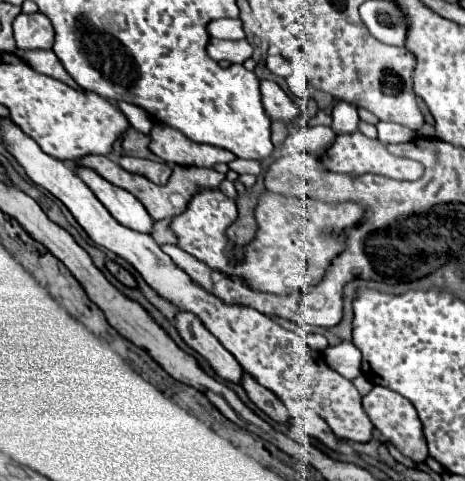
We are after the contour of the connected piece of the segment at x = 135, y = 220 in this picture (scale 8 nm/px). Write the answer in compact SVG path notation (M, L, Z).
M73 164L73 172L93 190L93 194L99 198L101 204L105 204L105 208L117 222L121 222L123 226L127 226L131 230L139 230L145 234L151 232L153 220L147 214L147 210L143 208L143 204L133 194L103 180L97 172L93 172L87 166Z

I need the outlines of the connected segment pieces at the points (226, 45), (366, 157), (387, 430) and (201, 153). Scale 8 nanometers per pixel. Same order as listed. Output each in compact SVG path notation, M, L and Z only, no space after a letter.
M211 40L207 46L207 54L213 60L227 60L227 62L239 62L243 64L247 58L251 58L251 44L247 40Z
M361 132L337 136L333 146L325 152L325 166L335 170L335 172L355 174L355 176L365 174L365 172L383 174L383 176L391 176L391 178L397 178L397 180L417 180L417 178L423 176L423 164L407 160L407 158L389 156L389 152L385 150L385 146L379 140L371 140L371 138L363 136Z
M375 386L367 396L363 396L363 410L367 412L373 426L385 436L387 442L391 442L403 456L411 458L413 462L423 462L427 458L427 442L423 436L423 428L417 416L417 410L413 404L405 398L401 398L397 392L391 392L389 388Z
M153 122L151 150L165 162L173 162L173 164L181 164L181 166L213 168L219 162L229 164L231 160L235 160L233 152L211 146L211 144L193 142L187 136L183 136L181 132L177 132L175 128L165 126L161 122Z

